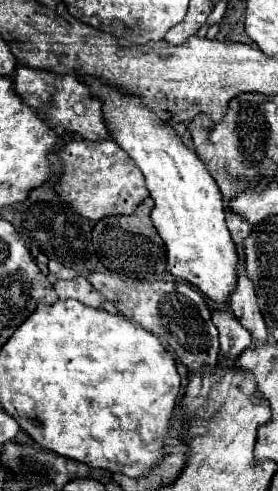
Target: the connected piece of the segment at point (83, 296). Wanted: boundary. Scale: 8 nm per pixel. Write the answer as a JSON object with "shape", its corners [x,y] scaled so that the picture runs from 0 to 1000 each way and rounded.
{"shape":[[[277,560],[270,568],[219,568],[198,576],[198,593],[212,601],[212,609],[277,609],[320,625],[371,625],[371,617],[385,613],[371,601],[356,601],[356,593],[320,576],[313,564]]]}

